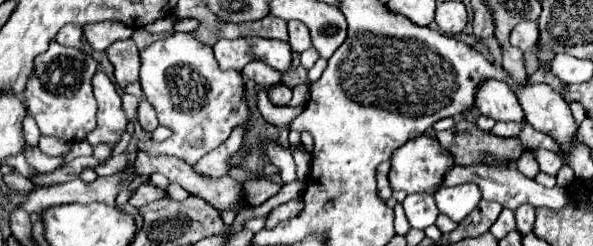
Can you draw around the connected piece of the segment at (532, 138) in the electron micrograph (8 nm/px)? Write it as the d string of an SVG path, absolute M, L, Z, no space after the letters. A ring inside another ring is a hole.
M525 124L521 128L521 134L519 134L519 140L523 144L525 150L537 150L537 148L545 148L545 150L551 150L551 152L557 152L557 156L561 156L561 162L565 164L565 152L561 146L557 146L557 142L549 136L549 134L543 134L543 132L537 132L531 124Z

